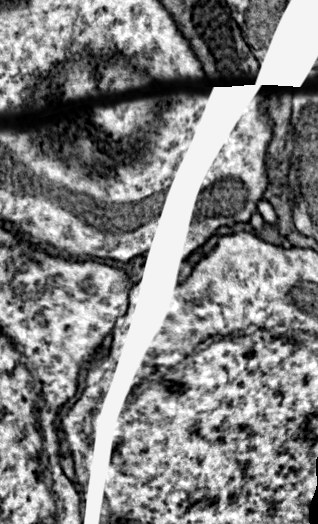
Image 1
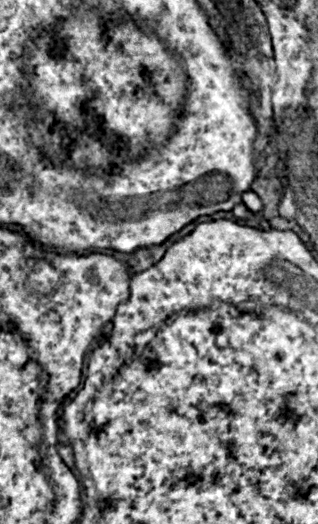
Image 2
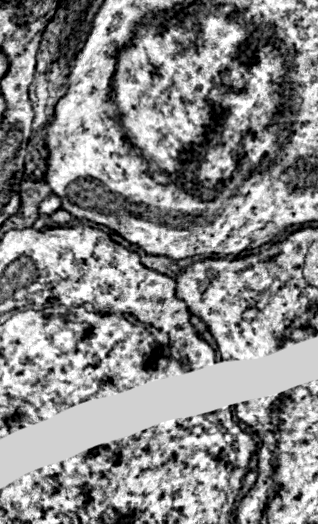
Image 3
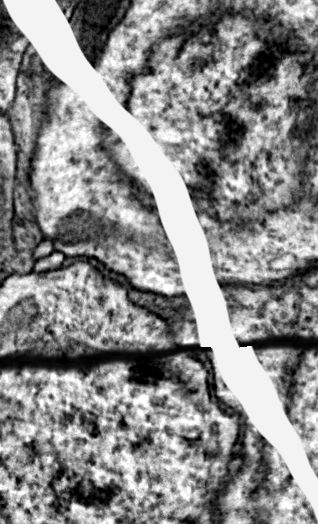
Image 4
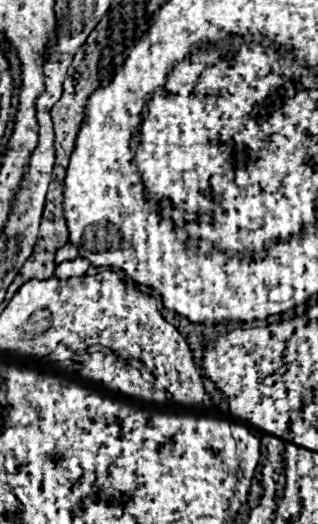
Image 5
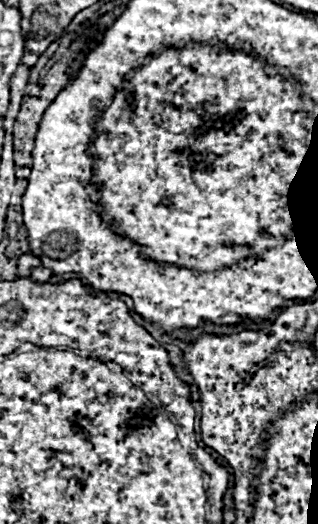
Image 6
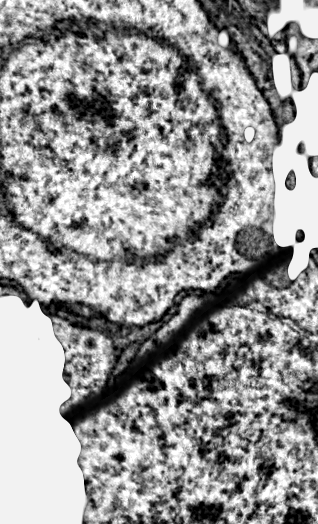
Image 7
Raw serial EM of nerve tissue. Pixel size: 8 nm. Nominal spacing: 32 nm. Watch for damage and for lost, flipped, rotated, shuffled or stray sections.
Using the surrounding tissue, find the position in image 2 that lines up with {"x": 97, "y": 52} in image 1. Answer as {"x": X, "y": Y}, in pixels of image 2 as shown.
{"x": 107, "y": 16}

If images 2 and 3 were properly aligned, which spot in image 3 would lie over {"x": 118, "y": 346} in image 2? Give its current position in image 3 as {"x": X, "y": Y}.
{"x": 184, "y": 342}

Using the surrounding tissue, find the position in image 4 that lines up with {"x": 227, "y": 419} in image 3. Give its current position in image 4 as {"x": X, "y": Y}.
{"x": 205, "y": 401}

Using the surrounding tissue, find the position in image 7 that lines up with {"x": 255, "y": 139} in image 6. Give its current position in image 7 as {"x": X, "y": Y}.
{"x": 52, "y": 119}

